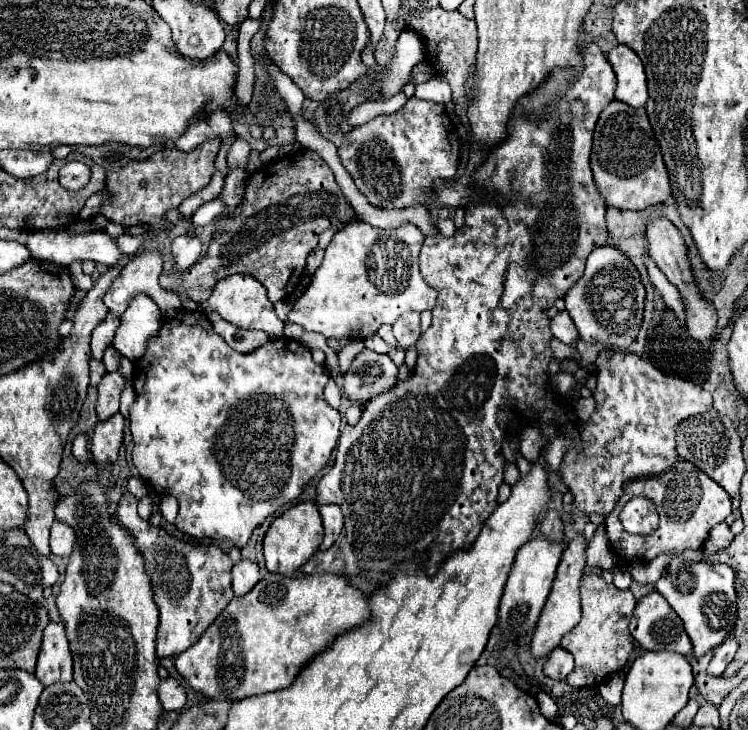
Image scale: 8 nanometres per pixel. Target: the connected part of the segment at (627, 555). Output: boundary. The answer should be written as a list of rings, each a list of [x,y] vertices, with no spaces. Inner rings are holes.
[[[678,459],[676,461],[676,469],[662,473],[662,475],[654,475],[654,477],[640,477],[630,481],[624,487],[622,497],[618,499],[614,511],[606,517],[604,525],[606,525],[606,533],[608,539],[612,543],[612,547],[616,549],[616,553],[620,557],[624,557],[626,561],[634,561],[640,559],[642,561],[650,561],[660,553],[668,553],[668,551],[688,551],[688,549],[702,549],[704,541],[710,533],[710,529],[718,523],[722,523],[730,513],[732,513],[732,505],[730,505],[730,497],[728,493],[714,481],[710,479],[706,473],[702,473],[698,467],[694,467],[692,463]],[[634,495],[644,495],[648,499],[652,499],[660,511],[660,525],[654,533],[650,535],[632,535],[626,533],[622,523],[620,523],[620,511],[622,507],[634,497]]]

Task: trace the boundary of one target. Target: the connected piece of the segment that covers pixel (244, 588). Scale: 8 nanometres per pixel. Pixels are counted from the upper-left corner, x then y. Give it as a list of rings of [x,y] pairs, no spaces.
[[[242,559],[240,563],[234,565],[234,569],[232,569],[232,587],[234,587],[236,597],[246,595],[258,581],[260,581],[260,569],[254,561]]]

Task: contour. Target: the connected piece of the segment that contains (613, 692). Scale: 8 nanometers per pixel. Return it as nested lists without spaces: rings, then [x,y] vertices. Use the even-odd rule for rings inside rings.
[[[616,673],[616,675],[608,677],[608,679],[600,685],[600,695],[602,695],[610,705],[620,705],[622,685],[624,685],[624,673]]]

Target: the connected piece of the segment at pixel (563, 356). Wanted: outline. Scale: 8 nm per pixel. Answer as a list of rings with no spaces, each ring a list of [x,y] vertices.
[[[552,339],[550,345],[554,349],[554,359],[558,359],[558,361],[566,361],[566,359],[580,361],[580,355],[578,355],[578,349],[576,347],[566,345],[566,343],[560,343],[558,339]]]

